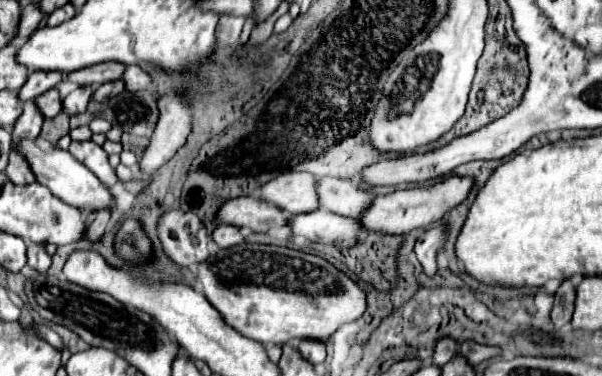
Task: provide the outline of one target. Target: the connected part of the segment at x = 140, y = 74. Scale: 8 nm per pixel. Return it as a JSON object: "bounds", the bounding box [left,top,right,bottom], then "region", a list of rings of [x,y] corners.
{"bounds":[124,64,152,92],"region":[[[136,64],[126,68],[124,82],[126,82],[126,90],[128,90],[128,92],[138,92],[138,90],[148,88],[150,80],[152,80],[152,78],[150,78],[150,74],[148,74],[148,70],[146,70],[146,68],[136,66]]]}

